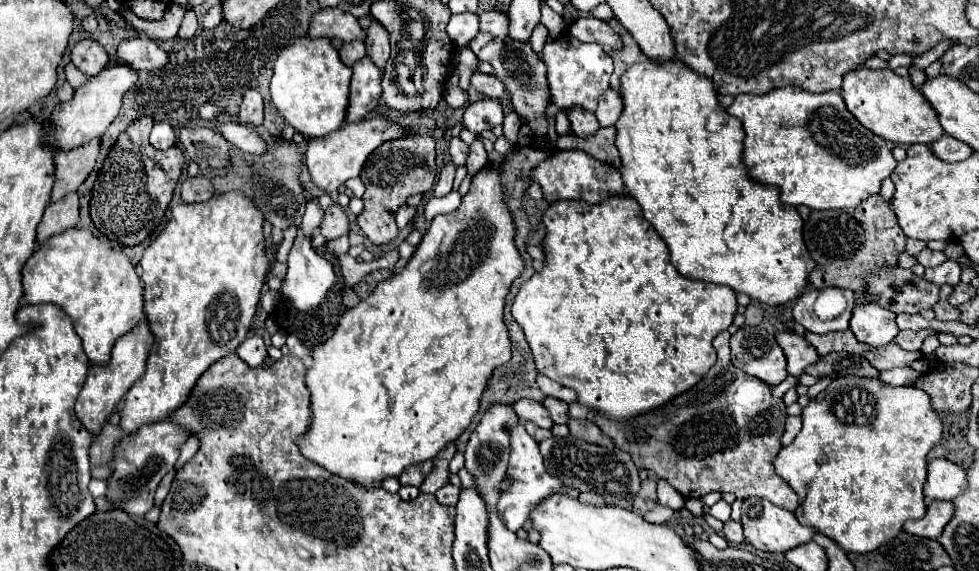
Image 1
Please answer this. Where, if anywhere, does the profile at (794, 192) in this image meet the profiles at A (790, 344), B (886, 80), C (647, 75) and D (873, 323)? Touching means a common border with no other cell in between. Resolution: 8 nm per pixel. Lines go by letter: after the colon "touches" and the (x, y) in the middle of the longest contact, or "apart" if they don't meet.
A: apart
B: touches (862, 123)
C: touches (746, 166)
D: apart

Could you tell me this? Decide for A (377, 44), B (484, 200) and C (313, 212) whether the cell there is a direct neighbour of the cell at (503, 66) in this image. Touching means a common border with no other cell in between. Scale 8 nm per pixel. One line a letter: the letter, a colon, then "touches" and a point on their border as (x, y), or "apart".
A: apart
B: apart
C: apart

